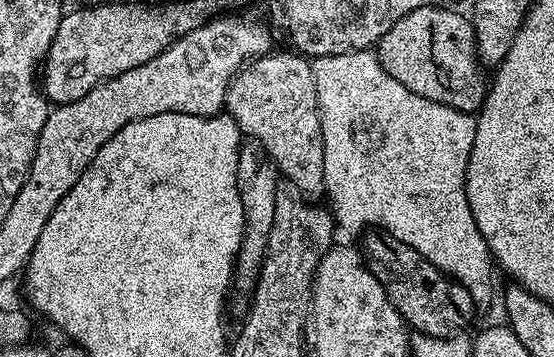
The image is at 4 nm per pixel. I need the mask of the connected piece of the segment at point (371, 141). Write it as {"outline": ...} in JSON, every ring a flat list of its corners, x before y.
{"outline":[[365,48,348,54,336,54,335,56,313,57,310,69,316,82,316,98,320,110,320,126,324,138,324,182,322,183,325,195,330,195,329,205,334,214,334,223,339,229,346,232,358,232,363,230,381,230,392,238,404,242,404,246,412,246,416,254,420,254,424,260,432,262,444,275,449,276,455,284,464,286,472,298,475,309,482,310,494,300,494,272,496,265,490,255,490,247,484,242,480,234,480,226,476,226,476,218,472,218,472,206,468,206,468,194,466,193,466,167,468,158,472,154,472,142,476,142,477,119,471,113,461,112,447,104,432,102,412,90,408,86,400,86,384,66,380,66,377,51]]}

